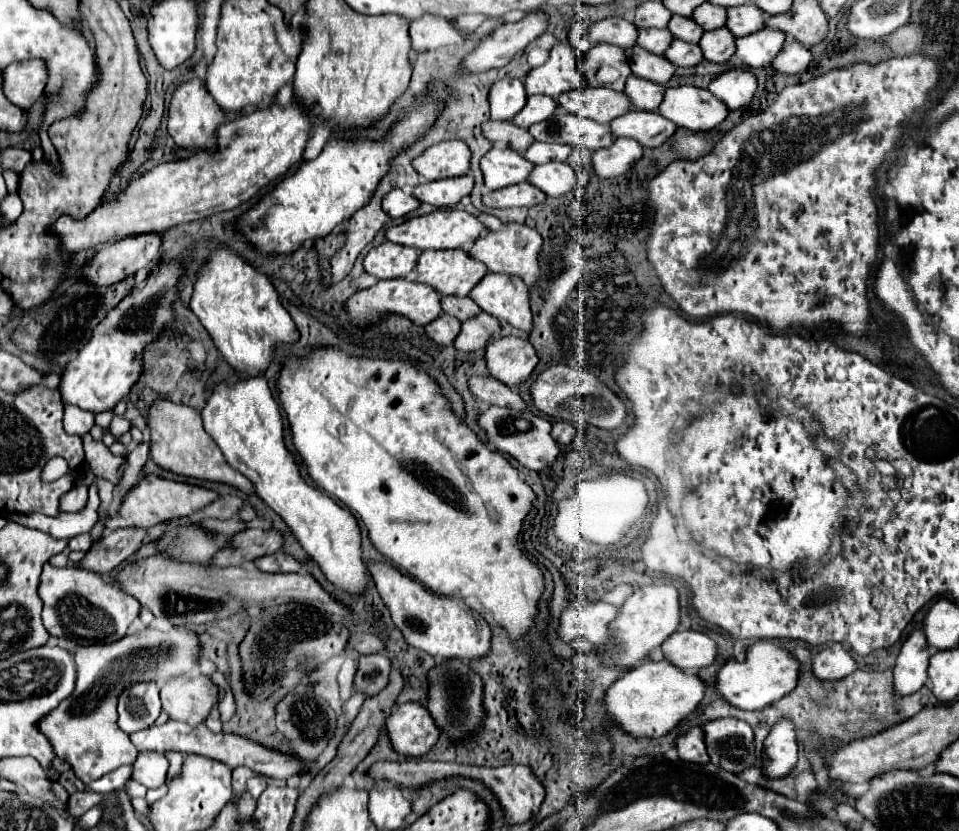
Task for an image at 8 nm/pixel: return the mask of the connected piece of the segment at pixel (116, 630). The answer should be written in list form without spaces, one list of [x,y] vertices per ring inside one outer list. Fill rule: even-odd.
[[[44,564],[38,594],[44,602],[42,620],[46,630],[58,638],[70,638],[86,644],[116,642],[128,634],[128,628],[140,614],[140,602],[130,594],[106,584],[100,574],[66,566],[54,568]]]

